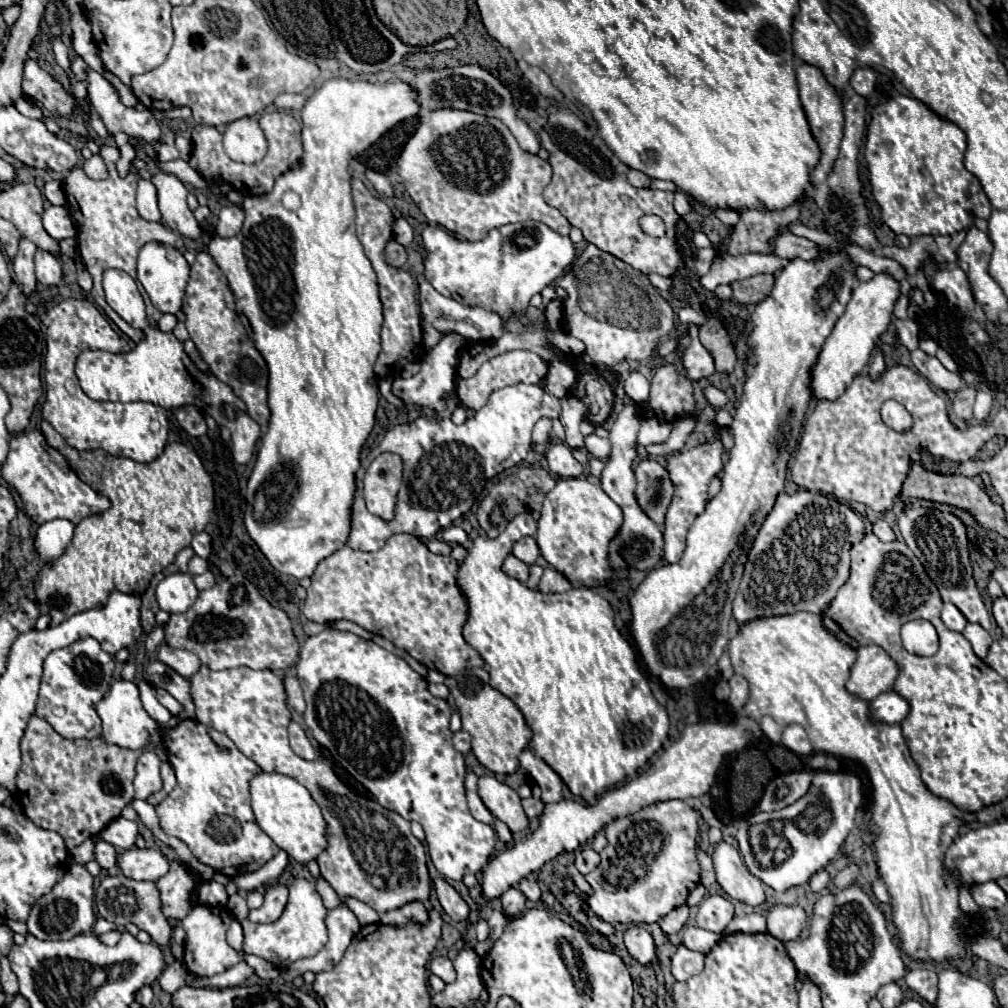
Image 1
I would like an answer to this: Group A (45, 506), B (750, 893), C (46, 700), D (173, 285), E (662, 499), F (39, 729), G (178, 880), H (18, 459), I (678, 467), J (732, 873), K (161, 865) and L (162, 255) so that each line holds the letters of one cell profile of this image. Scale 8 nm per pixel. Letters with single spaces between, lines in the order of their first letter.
A H
B J
C
D L
E
F
G
I
K

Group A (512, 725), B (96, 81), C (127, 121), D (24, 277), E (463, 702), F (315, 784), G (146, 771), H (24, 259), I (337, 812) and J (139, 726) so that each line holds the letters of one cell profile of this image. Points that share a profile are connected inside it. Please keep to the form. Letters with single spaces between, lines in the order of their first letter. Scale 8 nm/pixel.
A E
B C
D H
F I
G
J

